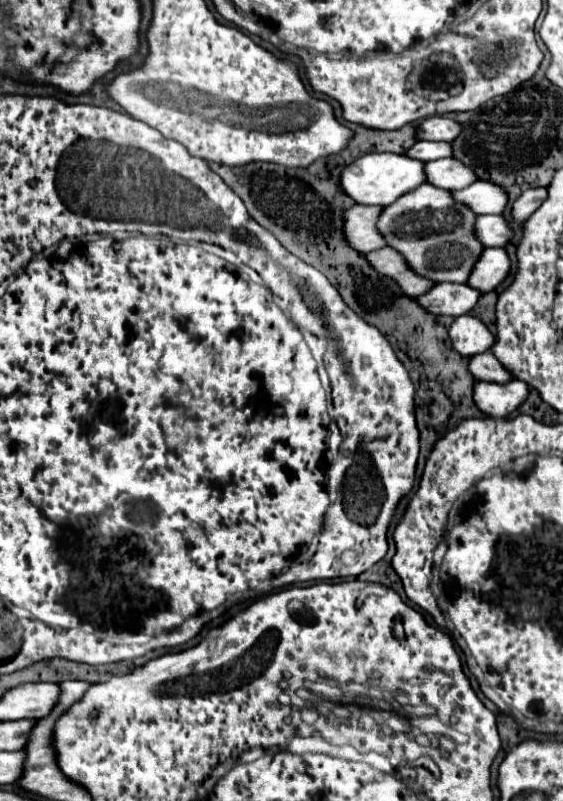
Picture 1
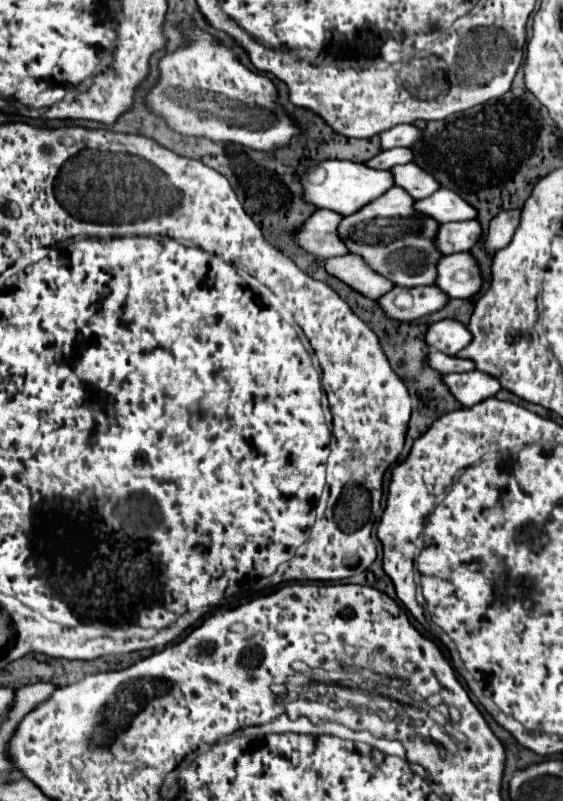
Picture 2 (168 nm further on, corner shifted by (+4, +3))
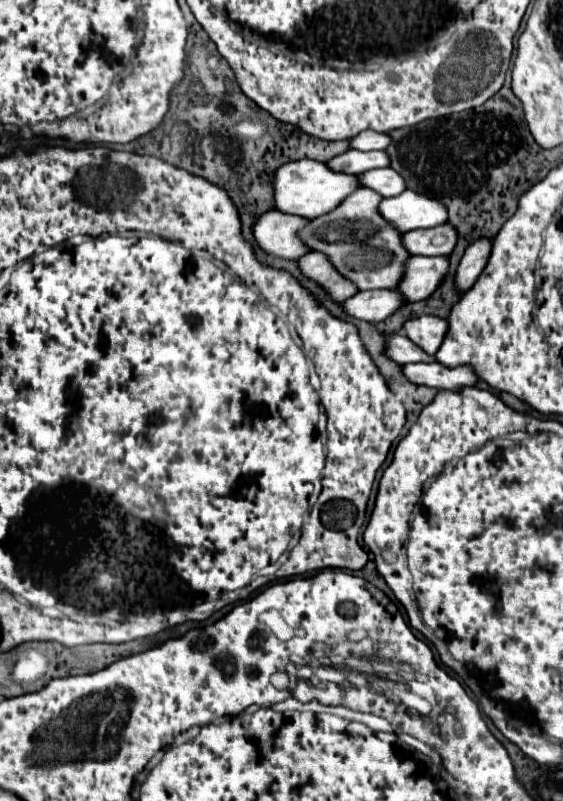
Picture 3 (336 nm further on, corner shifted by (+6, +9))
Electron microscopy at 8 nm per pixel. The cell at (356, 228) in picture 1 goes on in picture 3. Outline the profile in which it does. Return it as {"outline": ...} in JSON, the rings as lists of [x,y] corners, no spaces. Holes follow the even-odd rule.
{"outline":[[[269,210],[261,214],[253,226],[253,238],[255,244],[269,256],[283,258],[283,260],[295,260],[307,252],[309,248],[303,246],[297,232],[301,226],[305,226],[309,220],[301,216],[283,214],[277,210]]]}

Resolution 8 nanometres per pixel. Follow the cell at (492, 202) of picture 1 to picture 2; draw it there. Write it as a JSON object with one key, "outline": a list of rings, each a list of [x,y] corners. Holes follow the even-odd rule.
{"outline":[[[439,188],[429,198],[417,200],[415,208],[425,216],[435,218],[439,224],[471,220],[477,216],[475,206],[467,204],[467,200],[463,200],[463,196],[459,196],[455,190],[449,190],[449,188]]]}

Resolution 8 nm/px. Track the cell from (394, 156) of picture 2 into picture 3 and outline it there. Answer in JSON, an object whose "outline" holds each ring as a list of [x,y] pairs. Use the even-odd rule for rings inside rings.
{"outline":[[[347,150],[347,152],[331,158],[327,164],[329,164],[329,170],[337,170],[343,174],[361,174],[365,170],[389,166],[389,156],[385,152]]]}

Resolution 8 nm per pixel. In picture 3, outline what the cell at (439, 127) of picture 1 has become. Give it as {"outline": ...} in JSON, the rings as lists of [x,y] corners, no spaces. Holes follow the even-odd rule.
{"outline":[[[367,130],[367,132],[361,132],[353,138],[349,138],[349,148],[351,150],[385,150],[389,146],[389,136],[387,134],[379,134],[379,132],[373,132],[373,130]]]}

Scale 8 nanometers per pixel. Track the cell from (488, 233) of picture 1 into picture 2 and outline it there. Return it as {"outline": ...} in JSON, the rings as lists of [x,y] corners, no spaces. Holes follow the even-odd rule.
{"outline":[[[465,220],[465,222],[447,222],[439,226],[439,234],[437,234],[437,248],[443,254],[455,254],[455,252],[465,252],[471,250],[479,238],[481,238],[483,230],[479,226],[479,220]]]}

